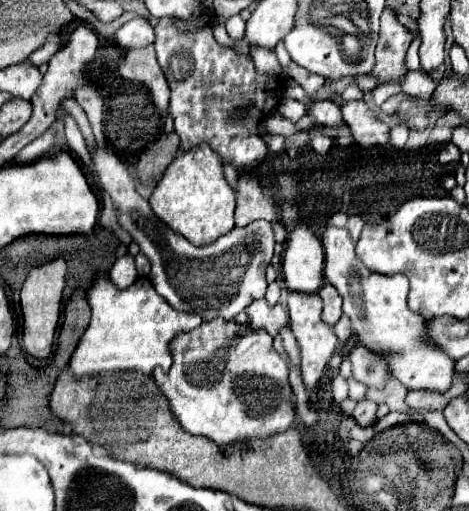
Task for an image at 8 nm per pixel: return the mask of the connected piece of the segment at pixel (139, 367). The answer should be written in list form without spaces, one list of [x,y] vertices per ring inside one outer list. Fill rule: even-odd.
[[[100,275],[88,291],[88,303],[92,319],[68,363],[68,369],[76,379],[108,371],[142,371],[144,375],[152,375],[158,365],[168,371],[172,365],[172,357],[168,353],[172,337],[176,333],[196,329],[202,323],[200,315],[172,309],[172,305],[168,305],[168,301],[152,289],[152,283],[146,277],[140,277],[132,287],[120,291],[108,277]]]

